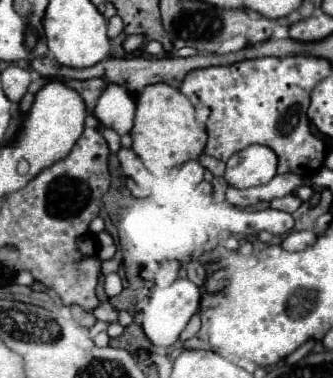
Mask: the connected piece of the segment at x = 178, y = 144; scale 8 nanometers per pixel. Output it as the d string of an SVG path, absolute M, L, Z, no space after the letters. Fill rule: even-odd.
M153 83L137 95L135 103L135 123L129 133L133 139L131 149L149 169L149 173L165 175L177 165L183 165L191 159L199 159L199 155L205 151L207 141L205 125L197 121L191 101L183 93L179 93L179 89L167 83Z

